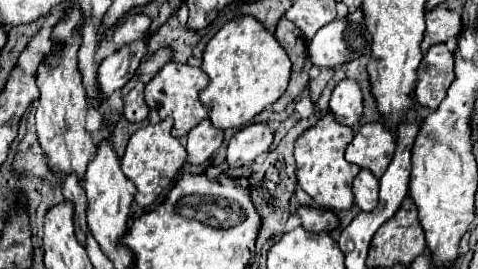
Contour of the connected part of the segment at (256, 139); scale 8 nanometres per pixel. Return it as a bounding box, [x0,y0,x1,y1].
[227,122,273,168]

